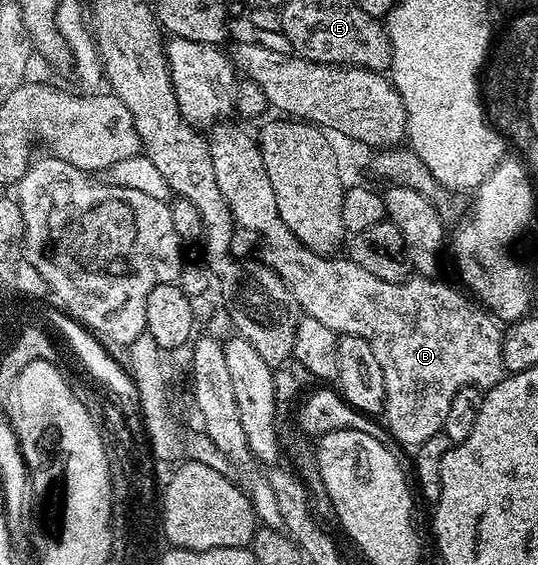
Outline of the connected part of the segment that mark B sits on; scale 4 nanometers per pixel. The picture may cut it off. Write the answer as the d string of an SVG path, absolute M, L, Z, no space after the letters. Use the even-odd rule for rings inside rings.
M219 121L210 128L209 150L213 173L217 173L217 186L221 188L221 197L225 197L229 205L231 218L239 227L254 231L261 240L262 262L273 273L277 273L277 277L281 277L295 299L296 308L303 315L317 317L317 321L329 325L329 329L339 335L356 335L369 341L369 349L373 349L377 365L381 365L381 377L385 377L387 396L381 415L389 435L397 442L404 443L408 449L414 449L429 441L429 437L442 432L445 413L449 413L453 397L460 389L490 389L503 380L503 332L490 311L464 294L458 286L455 288L441 283L440 278L407 277L402 283L390 283L381 277L373 277L373 273L361 269L361 265L354 263L350 257L337 259L338 257L328 257L307 248L285 225L277 211L273 187L269 173L265 173L265 161L259 152L258 142L252 136L250 139L237 124L231 123L228 127L225 124L226 122Z

